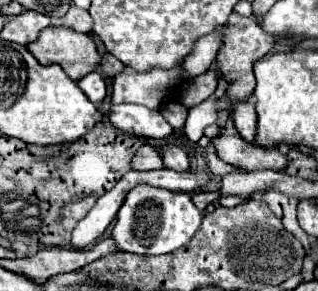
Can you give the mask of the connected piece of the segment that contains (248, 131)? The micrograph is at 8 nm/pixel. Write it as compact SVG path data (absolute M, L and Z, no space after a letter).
M253 100L235 104L231 116L233 116L233 120L235 120L235 126L237 126L239 134L241 134L249 144L255 144L257 112L255 112L255 104L253 104Z

